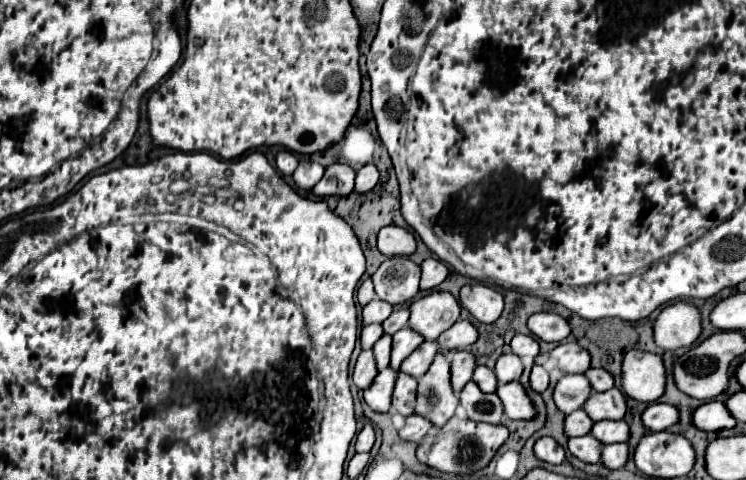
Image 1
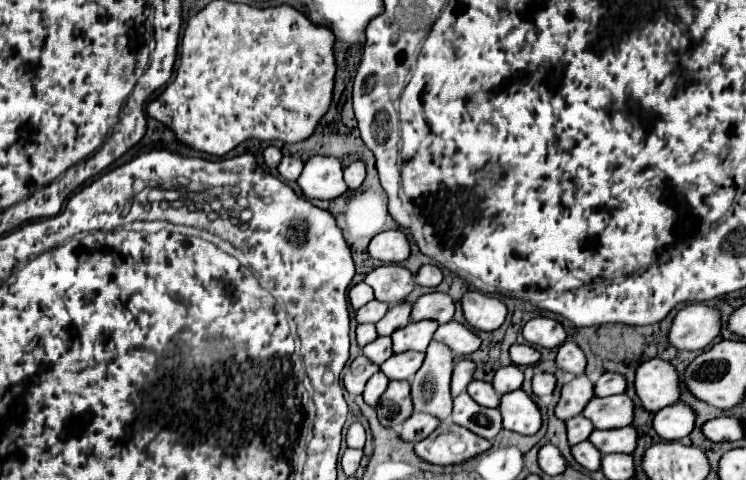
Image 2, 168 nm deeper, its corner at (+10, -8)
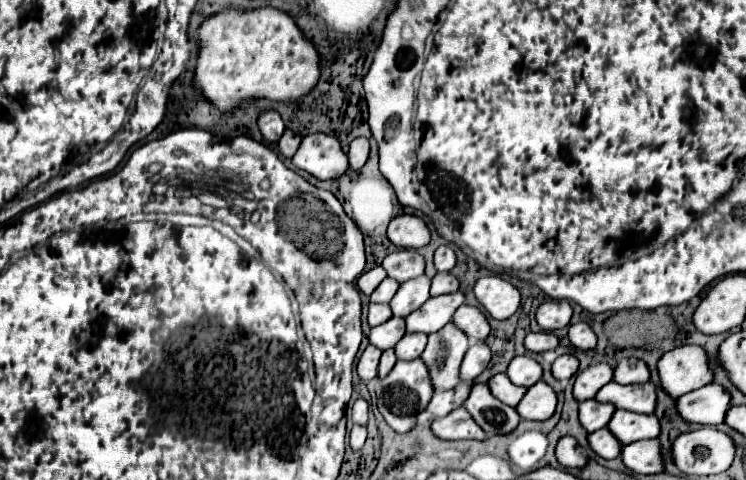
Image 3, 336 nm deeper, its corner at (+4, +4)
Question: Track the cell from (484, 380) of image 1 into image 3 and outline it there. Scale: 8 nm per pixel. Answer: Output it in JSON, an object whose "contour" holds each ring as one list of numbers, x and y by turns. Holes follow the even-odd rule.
{"contour":[[494,374,492,380,488,382,488,388,490,388,490,392,494,392,494,396,496,396,500,402,504,402,504,404,508,404,508,406,516,406,516,404,522,400,524,392,526,392,526,388,514,386,514,384,508,380,506,374]]}

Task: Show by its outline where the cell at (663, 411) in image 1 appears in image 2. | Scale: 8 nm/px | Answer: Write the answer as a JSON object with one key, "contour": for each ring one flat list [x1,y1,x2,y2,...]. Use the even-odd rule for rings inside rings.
{"contour":[[678,402,674,406,656,412,654,418,654,430,664,440,680,440,688,436,694,430,694,426,696,426,696,412,684,402]]}

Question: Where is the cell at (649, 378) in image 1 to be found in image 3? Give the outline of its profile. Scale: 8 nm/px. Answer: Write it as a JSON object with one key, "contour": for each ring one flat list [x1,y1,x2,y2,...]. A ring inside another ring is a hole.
{"contour":[[694,344,666,352,658,360,658,376,660,388,672,398,680,398,712,382,706,352]]}

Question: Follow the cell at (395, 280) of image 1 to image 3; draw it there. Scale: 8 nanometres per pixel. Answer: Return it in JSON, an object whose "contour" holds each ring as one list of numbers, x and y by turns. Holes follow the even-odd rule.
{"contour":[[396,250,382,262,386,274,400,284,424,274,424,258,416,250]]}

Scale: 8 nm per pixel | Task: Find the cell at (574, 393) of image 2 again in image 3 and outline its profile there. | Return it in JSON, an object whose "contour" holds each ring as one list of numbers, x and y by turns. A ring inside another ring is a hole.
{"contour":[[604,362,592,364,592,366,588,366,584,372,580,372,576,376,576,382,574,382,574,398,578,402,590,400,610,380,612,380,612,368,608,364,604,364]]}

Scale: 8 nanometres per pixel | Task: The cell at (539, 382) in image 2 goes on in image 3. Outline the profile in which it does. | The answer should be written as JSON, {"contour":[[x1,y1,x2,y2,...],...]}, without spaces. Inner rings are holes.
{"contour":[[568,354,558,356,552,364,552,376,556,380,568,380,572,374,576,374,576,370,578,370,578,360]]}

